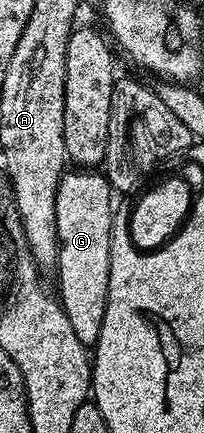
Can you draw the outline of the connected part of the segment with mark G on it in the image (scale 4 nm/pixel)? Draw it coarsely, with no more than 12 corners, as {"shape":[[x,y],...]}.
{"shape":[[93,168],[55,192],[57,290],[97,345],[109,287],[114,195]]}

